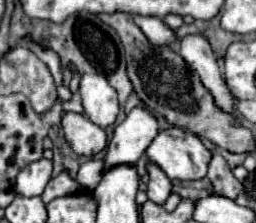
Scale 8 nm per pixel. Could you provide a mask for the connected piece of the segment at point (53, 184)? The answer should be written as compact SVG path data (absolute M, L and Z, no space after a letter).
M61 172L57 178L51 178L51 180L49 180L49 184L47 184L45 192L41 194L41 198L43 198L43 202L47 204L47 202L51 202L53 198L69 196L69 194L73 194L73 192L77 192L77 190L81 190L81 186L79 186L73 178L69 178L67 172Z

